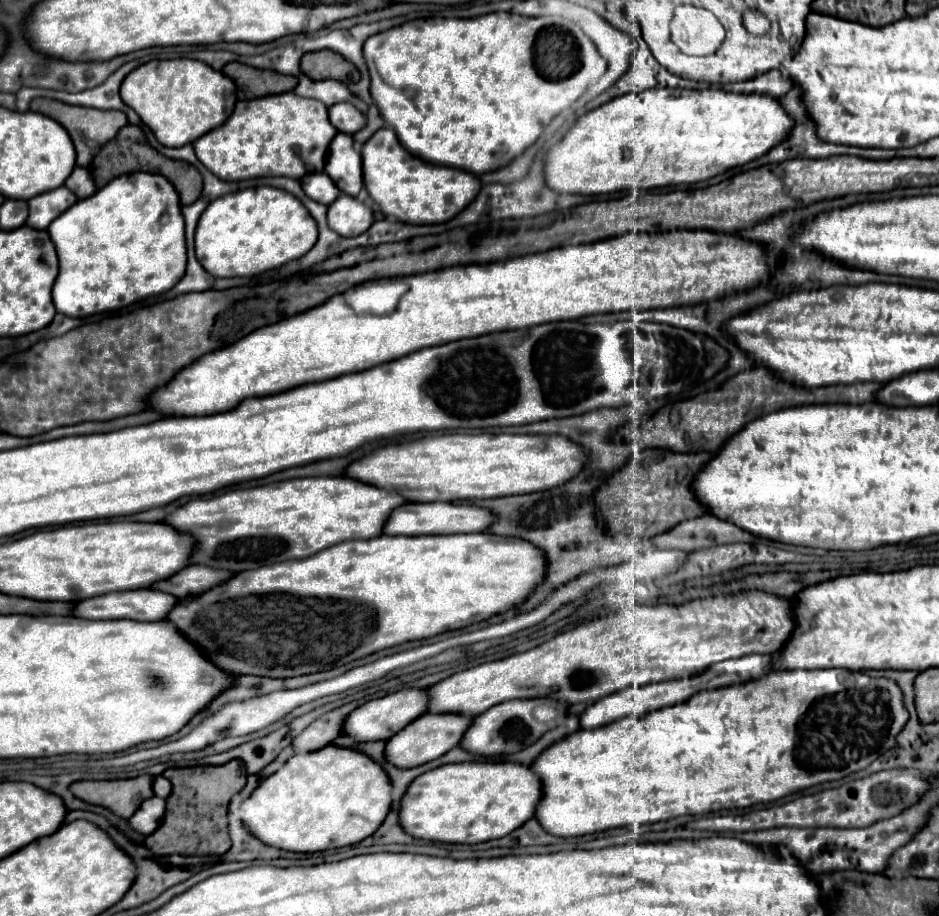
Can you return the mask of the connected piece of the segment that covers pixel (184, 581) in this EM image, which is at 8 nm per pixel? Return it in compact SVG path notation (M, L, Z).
M186 566L184 572L176 572L172 578L160 580L158 584L152 584L150 588L168 592L176 598L184 598L184 596L194 596L196 592L204 592L212 588L212 584L226 580L228 576L234 576L234 572L214 570L208 566Z

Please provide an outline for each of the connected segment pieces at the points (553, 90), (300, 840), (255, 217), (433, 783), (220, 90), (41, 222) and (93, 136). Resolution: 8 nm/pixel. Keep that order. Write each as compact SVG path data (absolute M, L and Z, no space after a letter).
M496 12L496 14L484 14L476 18L420 18L412 20L400 26L394 26L386 32L380 32L376 36L370 36L364 42L364 58L370 68L370 94L380 108L380 114L384 120L396 130L400 142L404 148L408 148L412 154L422 156L428 162L434 164L444 164L444 166L454 166L472 174L486 174L498 168L508 166L516 156L520 156L528 146L532 146L540 134L546 130L546 126L566 108L570 108L580 94L586 92L590 78L600 78L606 72L606 60L598 54L596 46L592 40L574 24L572 20L566 20L562 16L542 16L542 18L526 18L526 16L516 16L516 14L506 14L506 12Z
M328 744L316 752L294 754L252 792L242 814L248 830L264 844L292 852L318 852L372 836L388 816L390 804L392 784L378 762L358 750Z
M258 186L212 200L196 228L196 258L216 278L256 276L304 256L316 238L316 220L296 196L280 188Z
M460 762L444 764L418 776L402 804L408 834L448 844L478 844L502 838L520 828L536 812L542 798L540 778L518 762Z
M150 60L124 78L120 96L154 132L160 144L184 146L228 120L236 104L236 84L200 60Z
M64 186L44 192L40 196L34 196L30 204L30 216L26 224L36 230L46 230L54 218L58 218L62 212L66 212L78 198Z
M34 98L30 102L30 110L40 112L44 116L54 118L56 122L60 122L72 136L72 142L76 146L76 154L78 154L78 166L88 166L94 158L94 154L112 140L112 136L118 134L120 128L124 128L128 124L128 118L124 112L120 110L94 110L94 108L82 108L82 106L72 106L72 104L64 104L52 98Z

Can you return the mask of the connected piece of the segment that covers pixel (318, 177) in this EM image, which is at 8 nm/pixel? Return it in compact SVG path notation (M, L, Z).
M326 172L304 176L302 188L308 198L312 198L320 204L326 204L326 206L332 204L332 200L336 200L340 196L340 188L336 188L334 180Z

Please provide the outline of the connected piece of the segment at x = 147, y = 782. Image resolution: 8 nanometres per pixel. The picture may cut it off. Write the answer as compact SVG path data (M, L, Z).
M148 774L128 780L106 780L106 782L86 780L74 782L70 790L84 802L110 808L114 814L130 818L146 798L154 796L152 780L154 776Z

